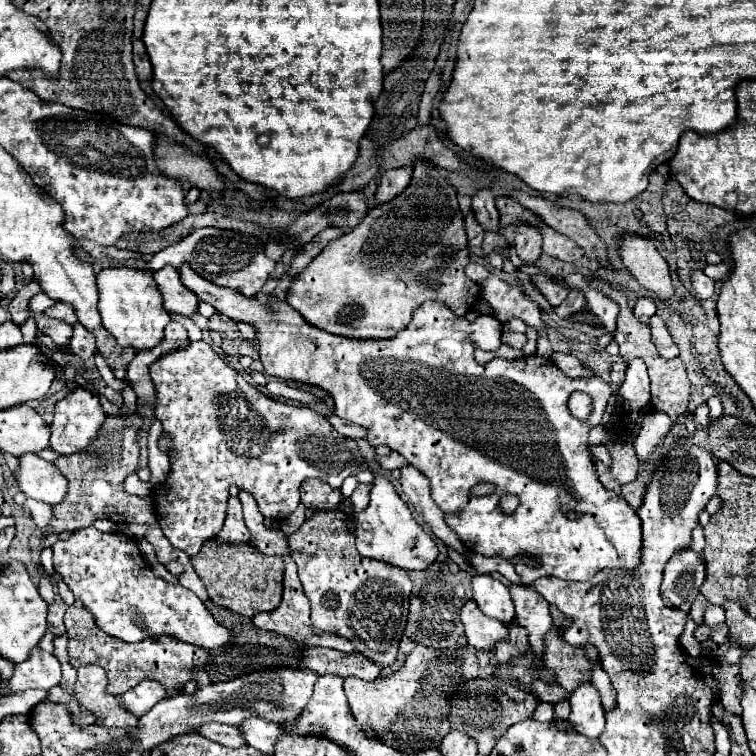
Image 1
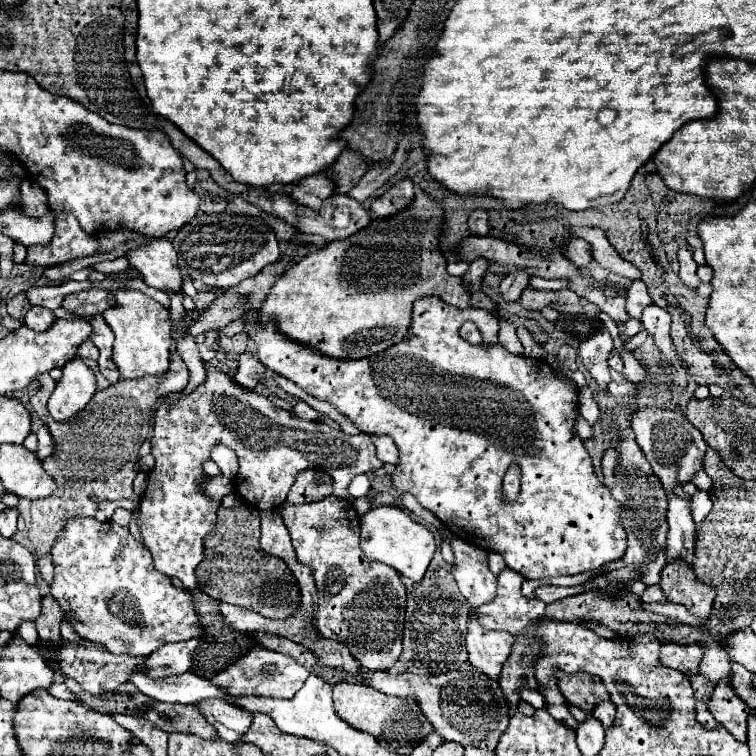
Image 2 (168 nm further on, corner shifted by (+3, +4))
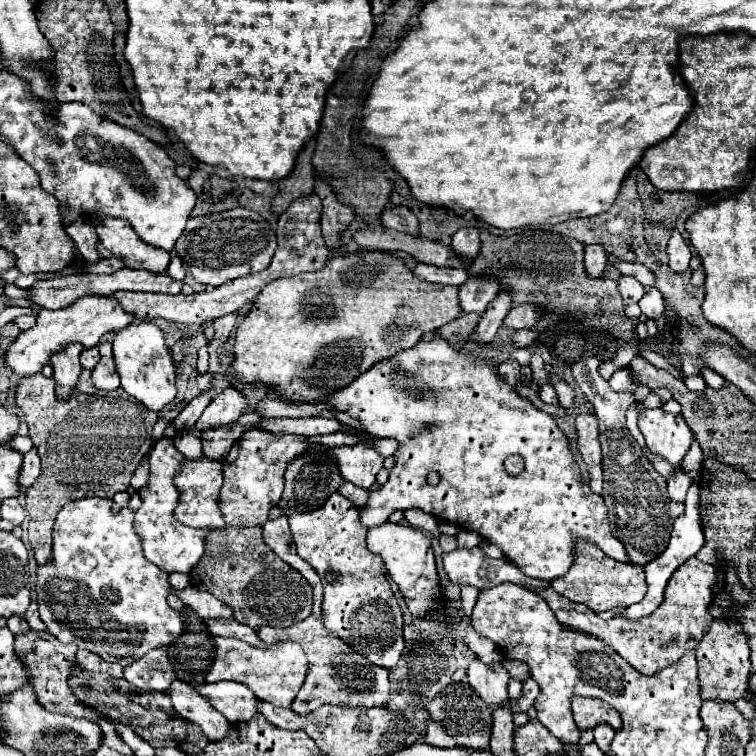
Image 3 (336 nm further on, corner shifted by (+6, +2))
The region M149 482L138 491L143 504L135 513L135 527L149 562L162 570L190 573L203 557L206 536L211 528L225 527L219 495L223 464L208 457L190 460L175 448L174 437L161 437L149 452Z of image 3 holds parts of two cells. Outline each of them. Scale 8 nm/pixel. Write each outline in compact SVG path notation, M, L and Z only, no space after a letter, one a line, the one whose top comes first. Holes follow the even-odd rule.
M161 437L153 442L152 450L149 452L149 482L138 491L143 504L135 513L135 527L141 537L145 558L160 566L168 574L190 573L193 566L196 566L203 557L206 536L209 533L209 528L184 526L173 516L173 510L179 500L174 485L174 475L178 467L181 467L182 458L183 454L175 448L174 437Z
M208 457L199 460L182 458L181 467L178 467L174 475L174 485L179 494L177 507L173 510L173 516L184 526L192 528L222 528L225 527L225 519L221 515L219 495L223 484L223 464Z

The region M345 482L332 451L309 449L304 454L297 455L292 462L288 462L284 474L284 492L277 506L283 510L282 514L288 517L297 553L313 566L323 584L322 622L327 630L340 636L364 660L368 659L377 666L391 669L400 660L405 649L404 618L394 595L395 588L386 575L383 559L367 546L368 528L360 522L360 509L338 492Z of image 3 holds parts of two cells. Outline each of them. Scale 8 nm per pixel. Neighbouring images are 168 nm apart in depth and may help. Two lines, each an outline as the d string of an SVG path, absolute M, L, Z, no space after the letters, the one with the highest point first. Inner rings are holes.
M309 449L304 454L297 455L292 462L288 462L284 474L284 492L277 506L283 510L283 515L288 517L288 512L312 512L329 500L331 494L338 492L340 486L345 483L338 460L332 451L320 451Z
M335 492L325 505L312 512L288 512L297 553L316 570L323 584L322 622L327 630L348 643L364 660L393 668L405 649L404 618L383 559L367 546L367 531L360 522L359 508Z

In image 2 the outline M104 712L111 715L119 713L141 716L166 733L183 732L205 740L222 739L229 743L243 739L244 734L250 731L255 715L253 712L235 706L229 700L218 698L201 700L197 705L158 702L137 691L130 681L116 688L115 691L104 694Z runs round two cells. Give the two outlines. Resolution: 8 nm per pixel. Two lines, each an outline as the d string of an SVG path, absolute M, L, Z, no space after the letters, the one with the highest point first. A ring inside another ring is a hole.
M130 681L116 688L115 691L108 691L104 694L104 712L111 715L119 713L141 716L166 733L183 732L184 734L199 736L205 740L219 739L216 728L208 722L205 716L201 715L197 705L158 702L158 700L153 700L153 698L137 691Z
M212 698L197 703L201 715L217 730L219 739L235 743L250 731L255 713L235 706L229 700Z

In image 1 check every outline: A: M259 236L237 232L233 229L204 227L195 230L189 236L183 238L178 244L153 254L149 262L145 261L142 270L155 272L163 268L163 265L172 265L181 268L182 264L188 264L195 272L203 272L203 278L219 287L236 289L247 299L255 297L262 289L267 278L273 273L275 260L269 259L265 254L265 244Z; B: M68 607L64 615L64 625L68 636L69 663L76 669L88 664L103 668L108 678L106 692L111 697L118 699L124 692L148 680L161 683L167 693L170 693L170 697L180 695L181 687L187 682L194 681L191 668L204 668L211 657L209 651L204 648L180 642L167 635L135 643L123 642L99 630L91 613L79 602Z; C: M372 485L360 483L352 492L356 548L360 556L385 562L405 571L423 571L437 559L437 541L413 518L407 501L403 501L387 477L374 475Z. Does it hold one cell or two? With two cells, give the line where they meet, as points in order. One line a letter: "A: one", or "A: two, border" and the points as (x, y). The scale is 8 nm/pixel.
A: one
B: one
C: two, border (371, 486), (368, 503), (361, 511), (354, 512)

